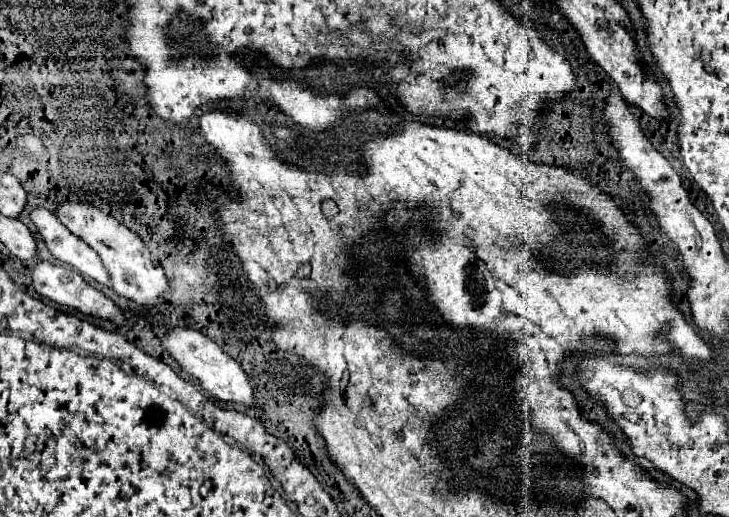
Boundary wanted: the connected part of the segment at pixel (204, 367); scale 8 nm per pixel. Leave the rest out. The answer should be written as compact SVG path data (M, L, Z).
M177 328L177 330L169 330L163 338L163 346L169 350L169 354L181 364L183 370L187 370L193 378L197 378L203 388L217 400L221 402L239 402L245 404L249 408L257 408L255 404L255 396L253 396L253 388L247 380L247 374L243 372L243 368L221 350L219 344L215 344L209 336L195 332L191 328Z

